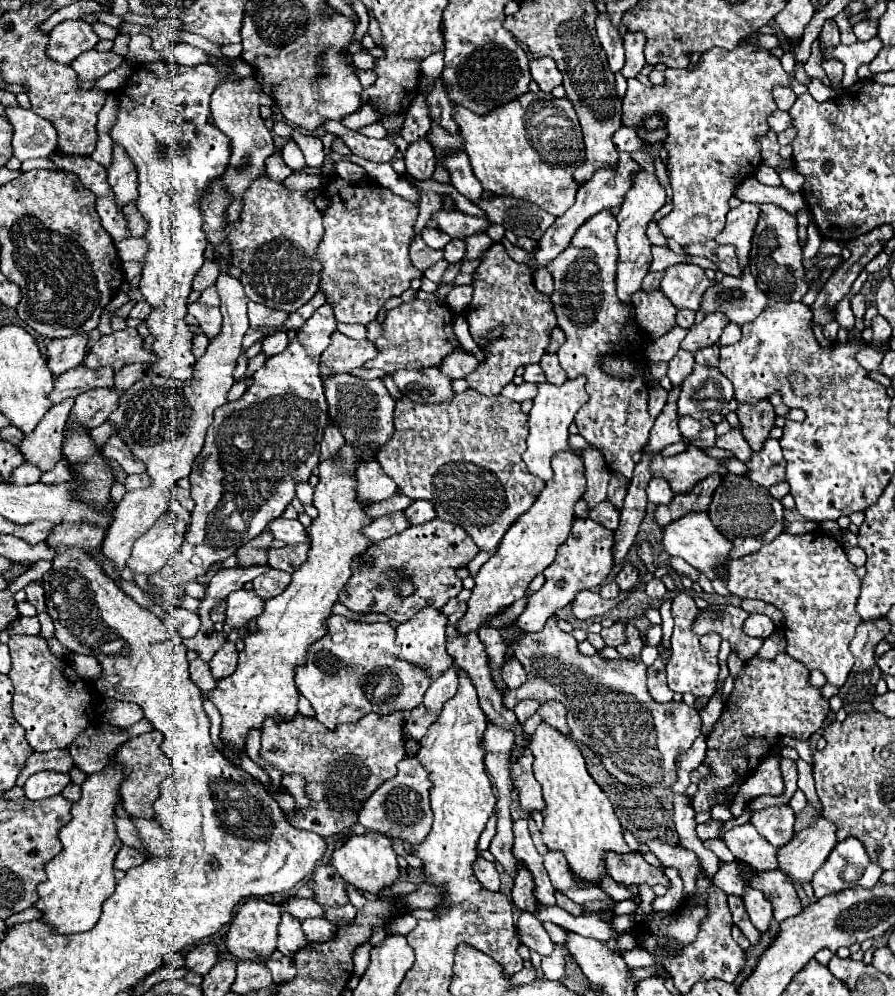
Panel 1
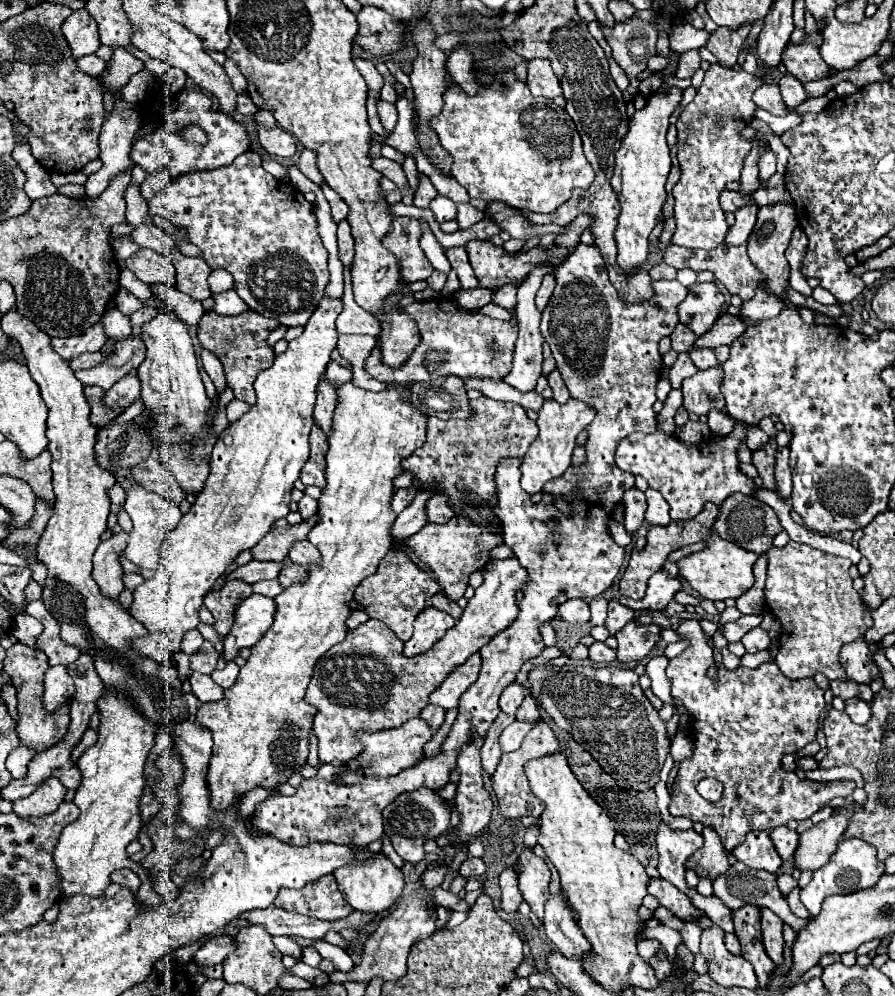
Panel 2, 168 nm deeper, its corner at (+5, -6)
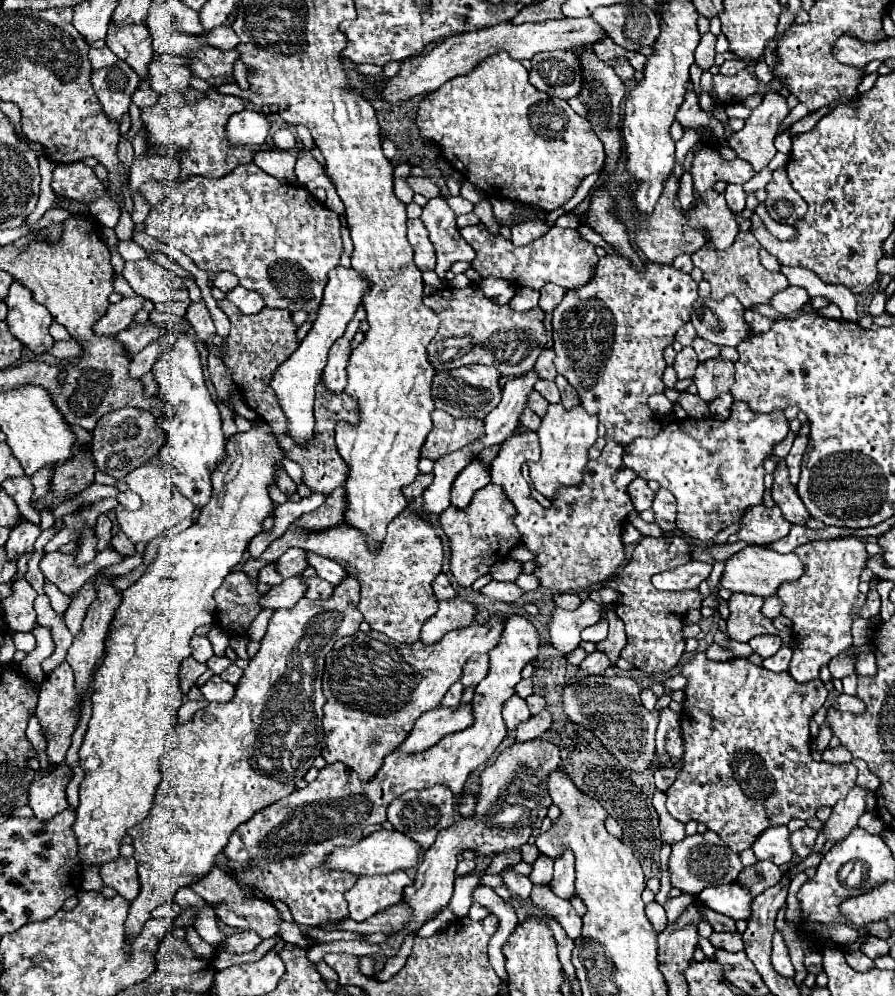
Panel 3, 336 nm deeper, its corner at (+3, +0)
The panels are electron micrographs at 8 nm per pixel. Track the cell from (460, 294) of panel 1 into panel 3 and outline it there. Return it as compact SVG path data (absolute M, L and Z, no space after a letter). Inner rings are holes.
M484 278L480 282L480 286L482 286L482 292L490 300L500 302L500 304L508 304L516 294L516 286L510 280L504 280L504 278Z

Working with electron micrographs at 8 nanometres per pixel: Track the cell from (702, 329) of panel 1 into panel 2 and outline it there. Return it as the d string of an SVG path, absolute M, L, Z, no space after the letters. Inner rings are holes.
M720 314L714 326L696 338L692 348L716 348L720 344L732 344L744 332L744 328L746 324L742 324L736 316Z

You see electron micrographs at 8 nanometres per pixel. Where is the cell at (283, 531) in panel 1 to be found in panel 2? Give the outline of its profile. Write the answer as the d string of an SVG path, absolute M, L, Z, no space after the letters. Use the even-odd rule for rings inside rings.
M302 540L302 542L294 542L290 552L288 552L288 558L296 564L312 564L316 560L320 560L320 552L314 548L314 544L310 544L308 540Z

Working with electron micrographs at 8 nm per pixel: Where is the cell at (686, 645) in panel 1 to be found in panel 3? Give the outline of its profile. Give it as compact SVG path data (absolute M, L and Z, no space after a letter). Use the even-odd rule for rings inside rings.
M696 652L694 658L682 666L682 676L688 680L680 714L684 768L666 792L668 812L682 824L690 820L702 822L708 830L716 832L732 852L742 852L750 848L766 828L788 824L792 818L808 820L820 806L834 806L856 786L858 770L854 764L816 762L810 752L808 724L828 696L822 680L798 684L788 672L776 674L754 666L746 658L712 662L704 652Z

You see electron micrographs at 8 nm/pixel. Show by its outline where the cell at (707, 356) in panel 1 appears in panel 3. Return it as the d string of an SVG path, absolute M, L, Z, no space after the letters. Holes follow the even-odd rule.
M696 338L694 344L692 344L692 348L694 348L694 352L698 354L698 360L700 360L700 362L720 356L720 348L714 346L714 344L710 344L710 342L706 342L706 340L702 340L702 338Z

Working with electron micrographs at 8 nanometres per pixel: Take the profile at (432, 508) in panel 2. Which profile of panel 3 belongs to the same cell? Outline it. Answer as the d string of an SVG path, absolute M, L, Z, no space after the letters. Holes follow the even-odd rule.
M478 460L470 462L452 486L452 506L466 508L472 502L472 496L486 484L490 484L490 468Z

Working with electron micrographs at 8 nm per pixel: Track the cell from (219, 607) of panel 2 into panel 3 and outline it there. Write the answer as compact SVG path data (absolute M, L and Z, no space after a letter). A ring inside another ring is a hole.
M410 502L406 510L402 510L402 514L394 518L394 522L390 522L386 538L382 540L378 552L371 552L364 534L348 526L346 522L340 522L324 530L306 530L300 526L290 526L280 538L276 538L266 548L266 560L252 558L244 564L246 574L250 574L250 578L258 578L258 570L266 562L278 560L280 554L284 554L288 548L302 548L306 552L330 558L338 562L352 578L356 574L356 580L360 584L358 610L362 612L364 620L370 624L372 630L378 630L392 640L414 644L420 638L422 624L438 612L438 600L430 584L436 578L436 574L442 572L442 538L434 524L430 524L420 514L420 510L414 510ZM416 536L420 536L420 540Z

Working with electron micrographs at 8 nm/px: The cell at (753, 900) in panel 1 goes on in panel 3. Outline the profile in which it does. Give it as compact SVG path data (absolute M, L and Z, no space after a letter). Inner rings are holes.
M776 932L772 940L772 966L780 976L794 978L794 966L790 962L790 954L788 954L788 948L780 932Z

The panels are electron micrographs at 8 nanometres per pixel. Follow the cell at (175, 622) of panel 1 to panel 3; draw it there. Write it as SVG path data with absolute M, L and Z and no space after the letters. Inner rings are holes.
M194 636L190 646L192 646L192 658L196 662L206 662L212 656L212 644L206 636Z

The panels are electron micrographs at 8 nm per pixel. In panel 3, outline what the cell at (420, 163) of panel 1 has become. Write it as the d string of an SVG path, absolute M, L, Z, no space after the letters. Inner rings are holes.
M428 200L428 206L424 208L420 220L426 224L426 230L430 234L428 238L436 248L435 272L442 280L446 281L443 276L454 262L474 260L474 250L472 246L468 246L468 242L462 242L462 236L456 226L456 214L450 210L446 200Z

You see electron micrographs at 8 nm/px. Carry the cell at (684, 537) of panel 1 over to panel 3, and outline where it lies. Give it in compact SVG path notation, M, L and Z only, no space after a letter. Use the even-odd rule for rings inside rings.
M746 546L738 554L726 560L726 570L722 574L722 586L732 592L742 592L750 596L776 596L778 588L784 582L794 582L804 574L804 564L796 554L778 554L774 550L768 550L764 546Z

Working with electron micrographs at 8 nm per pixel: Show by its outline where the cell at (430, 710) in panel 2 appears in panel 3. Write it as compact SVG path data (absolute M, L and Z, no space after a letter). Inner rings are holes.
M456 682L456 684L446 692L446 696L444 696L444 700L442 700L442 706L458 706L460 700L462 700L462 692L464 692L462 682Z

